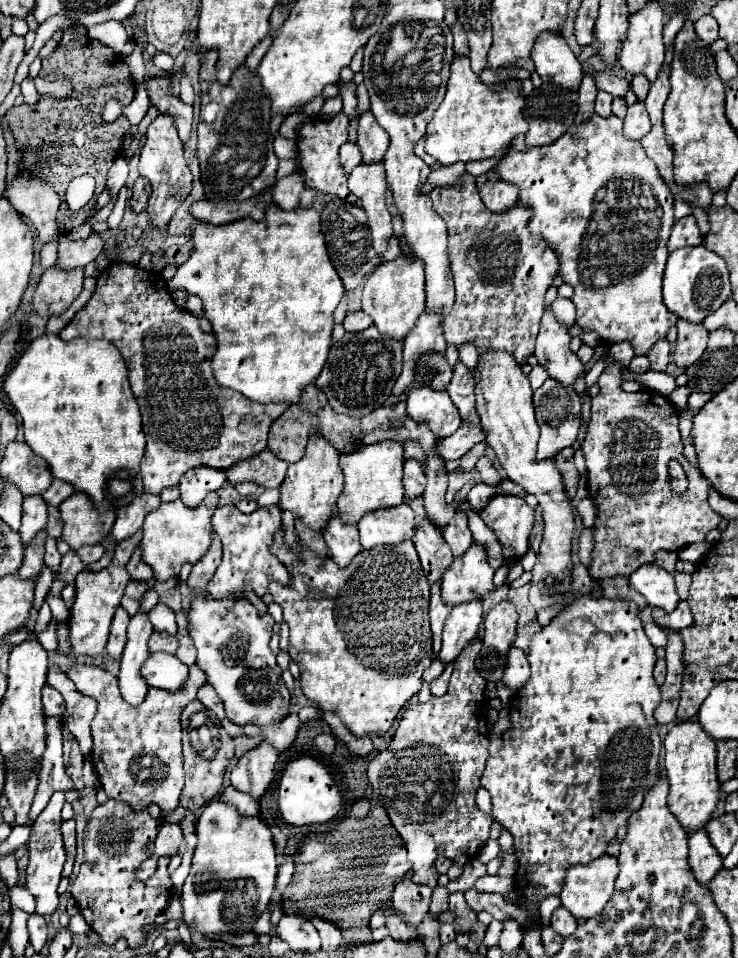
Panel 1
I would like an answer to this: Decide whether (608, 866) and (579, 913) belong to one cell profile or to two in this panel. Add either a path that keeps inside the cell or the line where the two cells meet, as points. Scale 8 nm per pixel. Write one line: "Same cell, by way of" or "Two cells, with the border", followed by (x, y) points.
Same cell, by way of (585, 911)

